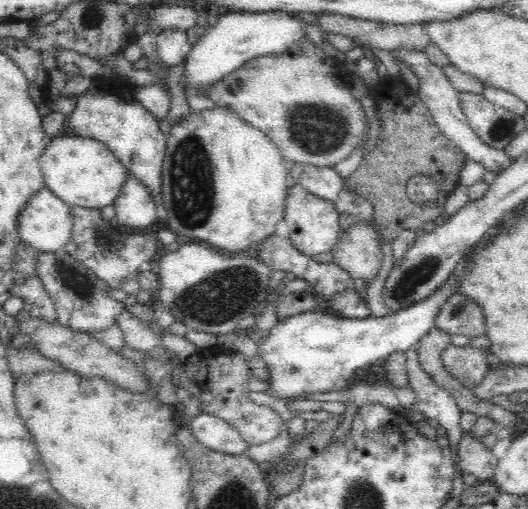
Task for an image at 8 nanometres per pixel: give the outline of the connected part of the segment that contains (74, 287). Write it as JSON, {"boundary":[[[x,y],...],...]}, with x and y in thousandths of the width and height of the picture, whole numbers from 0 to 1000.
{"boundary":[[[114,487],[110,493],[98,497],[81,497],[80,493],[64,493],[68,501],[68,525],[72,542],[83,558],[83,566],[91,574],[91,580],[98,585],[104,599],[104,613],[108,615],[108,631],[142,652],[155,654],[178,654],[178,650],[193,650],[195,646],[205,646],[210,639],[222,633],[222,623],[227,619],[229,611],[235,607],[237,595],[220,591],[212,585],[201,566],[197,566],[199,556],[174,536],[153,513],[138,501],[125,495],[123,487]]]}

